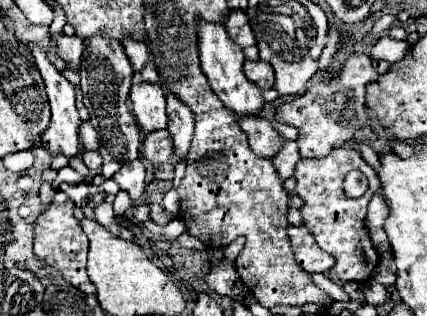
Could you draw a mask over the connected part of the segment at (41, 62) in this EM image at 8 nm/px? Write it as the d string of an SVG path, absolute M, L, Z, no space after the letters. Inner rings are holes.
M32 45L32 55L36 59L36 65L40 69L40 75L46 83L46 93L48 93L48 101L50 101L50 107L52 107L52 121L50 121L50 129L46 129L46 133L42 133L42 145L52 153L52 155L66 155L68 159L70 157L76 157L82 153L82 143L78 139L78 133L80 133L80 115L76 111L76 105L74 105L74 99L76 99L76 91L74 87L64 79L64 75L60 75L54 65L46 59L46 51L38 45Z

